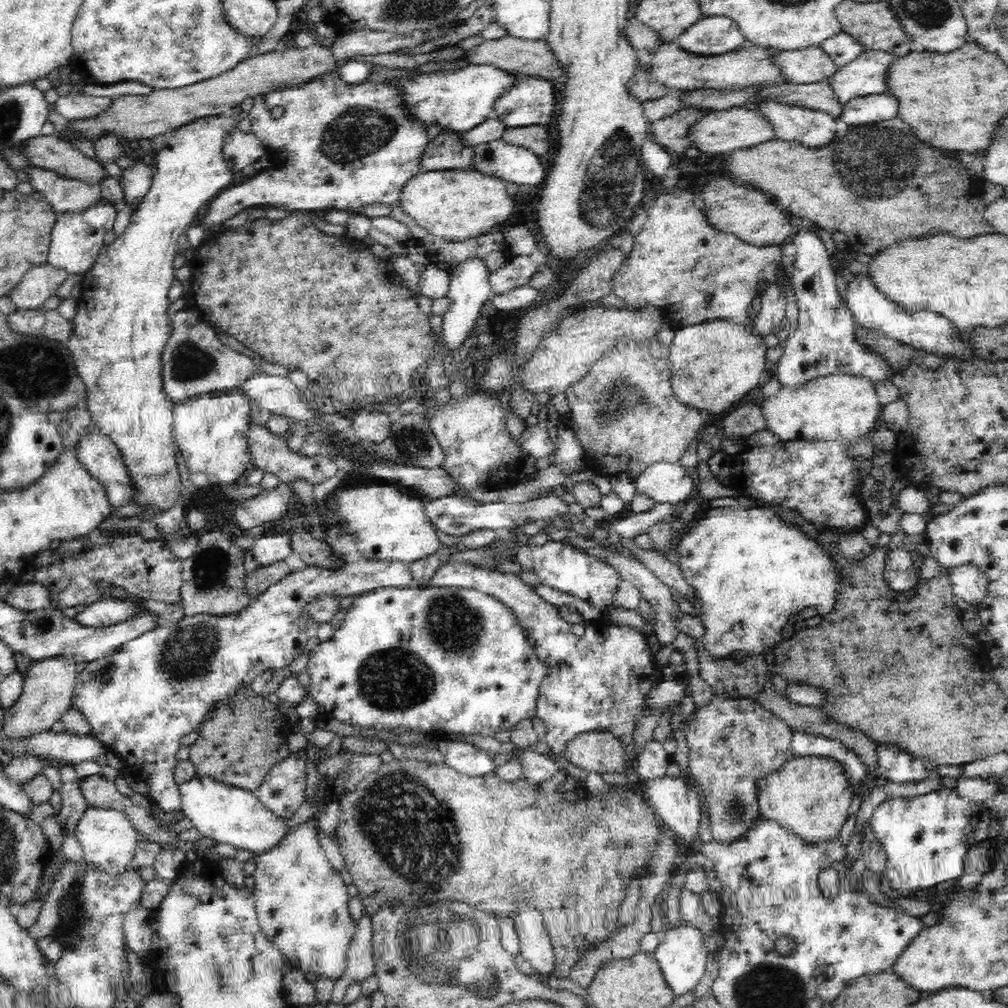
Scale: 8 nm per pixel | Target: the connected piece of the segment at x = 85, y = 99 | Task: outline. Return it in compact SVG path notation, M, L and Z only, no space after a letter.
M74 95L59 96L52 108L68 120L82 120L83 117L95 116L102 109L106 109L112 98Z

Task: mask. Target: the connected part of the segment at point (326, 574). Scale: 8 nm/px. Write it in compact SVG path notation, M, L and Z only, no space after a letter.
M345 557L341 558L341 562L343 562L343 565L339 569L328 569L328 567L307 565L306 568L291 573L281 582L269 586L261 595L258 595L250 604L248 604L245 610L241 613L224 616L198 613L194 616L188 616L185 614L179 622L164 622L160 624L160 626L155 627L154 630L145 632L142 636L138 636L138 638L130 640L129 643L123 644L122 647L113 653L103 656L101 659L86 663L86 667L77 674L71 706L77 707L77 709L86 717L91 728L91 734L99 741L102 741L102 746L106 747L107 752L109 754L110 752L120 753L120 755L124 757L124 764L128 773L131 776L136 777L137 780L144 782L149 787L149 800L152 806L159 808L166 814L177 814L178 811L181 810L181 792L174 777L174 767L179 761L176 759L175 754L181 748L180 740L182 740L182 737L190 734L197 728L200 722L208 716L208 710L211 706L219 699L226 697L227 694L238 685L251 685L256 676L262 675L266 670L282 670L284 666L288 666L292 663L300 652L305 650L308 639L316 637L316 631L318 630L319 624L311 622L311 620L307 618L307 614L303 612L303 606L306 605L312 597L317 597L322 593L328 592L336 593L336 595L340 595L342 598L344 598L344 596L359 597L361 594L364 594L364 592L376 588L417 587L408 563L378 559L348 562Z

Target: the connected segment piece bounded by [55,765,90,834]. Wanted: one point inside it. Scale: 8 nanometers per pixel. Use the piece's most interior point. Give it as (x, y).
(74, 804)

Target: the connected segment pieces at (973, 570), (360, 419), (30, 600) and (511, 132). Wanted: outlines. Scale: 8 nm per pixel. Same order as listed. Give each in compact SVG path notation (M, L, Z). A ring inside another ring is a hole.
M968 563L949 569L949 582L956 598L977 606L989 590L988 577L975 564Z
M373 410L372 412L357 412L350 414L353 421L353 437L364 443L382 443L388 438L391 429L390 424L393 416Z
M14 581L14 587L7 594L4 602L24 611L37 611L51 607L47 588L44 584L33 582L21 584Z
M546 126L507 128L502 139L516 147L526 147L538 156L550 154L550 135L547 134Z

